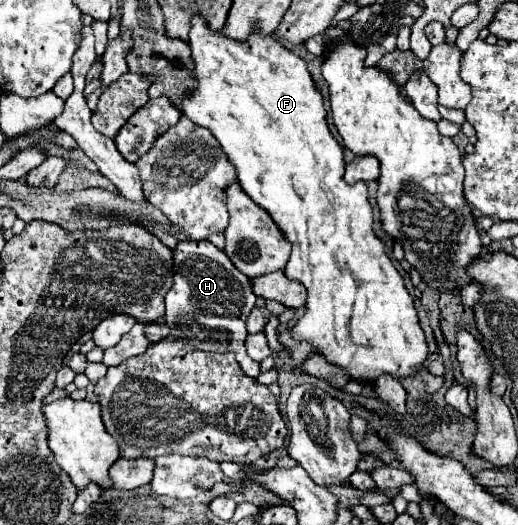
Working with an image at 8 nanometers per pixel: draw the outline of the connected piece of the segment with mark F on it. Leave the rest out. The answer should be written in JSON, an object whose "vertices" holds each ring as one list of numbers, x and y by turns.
{"vertices":[[201,16,191,20,189,46,199,86,183,98,181,112,197,126,211,130,235,166,243,192,275,220,291,244,285,276,297,280,307,290,305,314,291,328,293,340,309,342,313,352,319,352,329,364,343,368,349,380,367,386,375,386,381,374,389,374,395,380,413,376,429,356,413,298,385,254,385,244,373,232,367,184,349,186,343,180,343,148,327,128,323,96,307,72,305,60,283,48,281,42,275,42,273,36,251,34,247,42,225,38,219,30,211,32]]}

